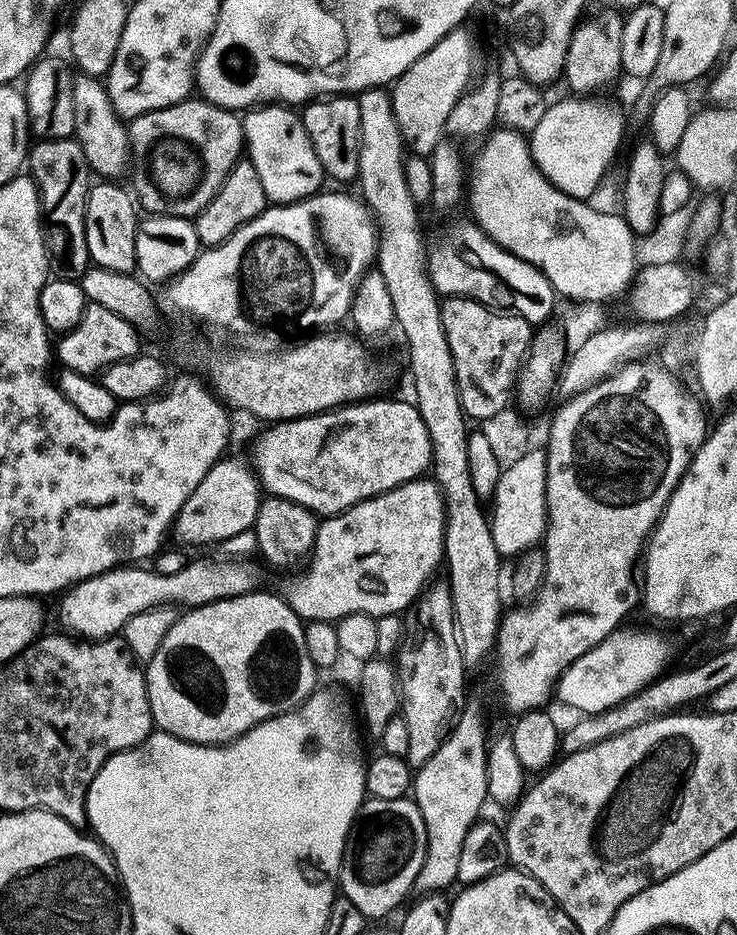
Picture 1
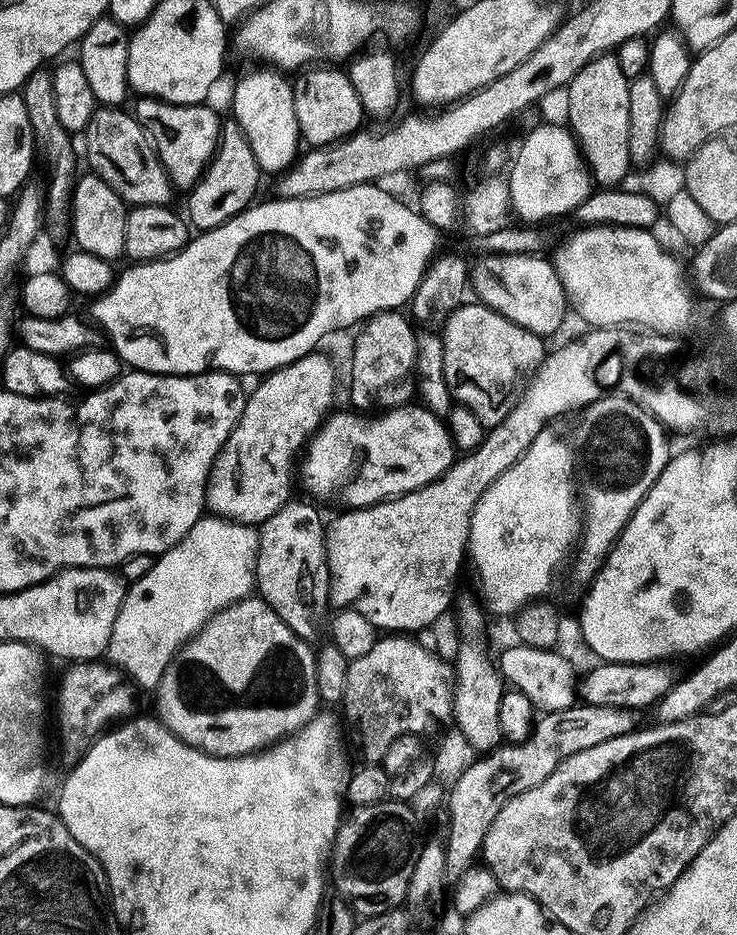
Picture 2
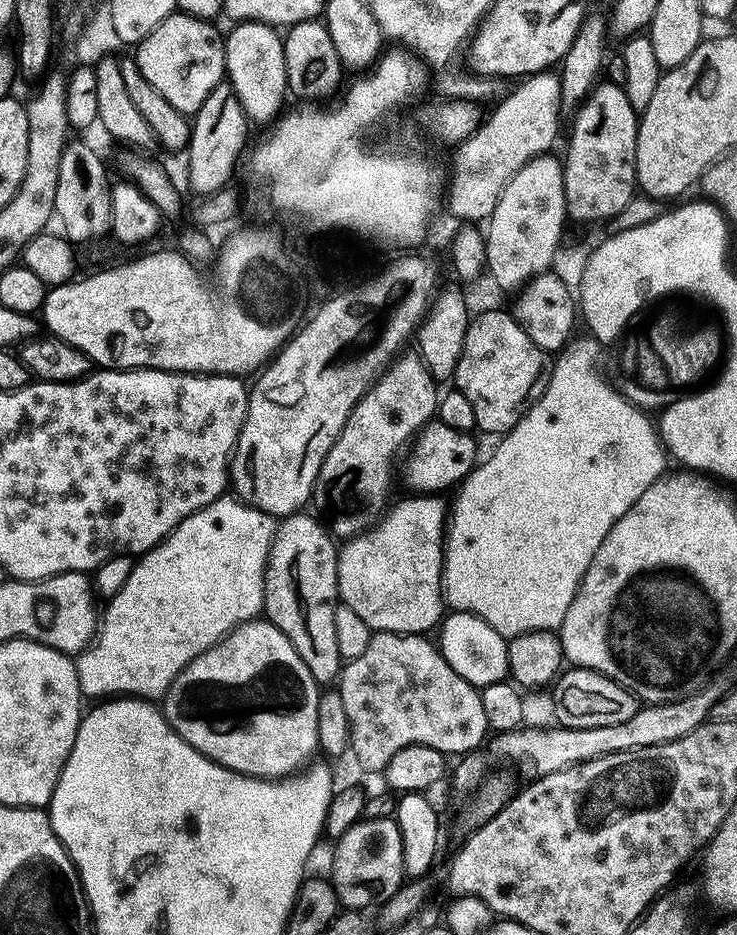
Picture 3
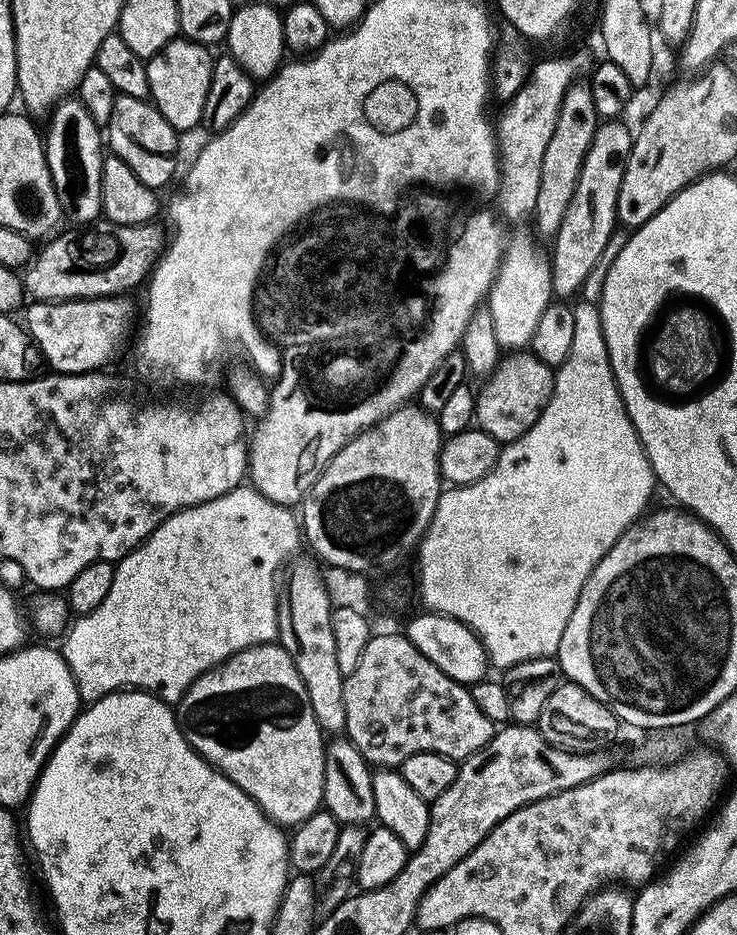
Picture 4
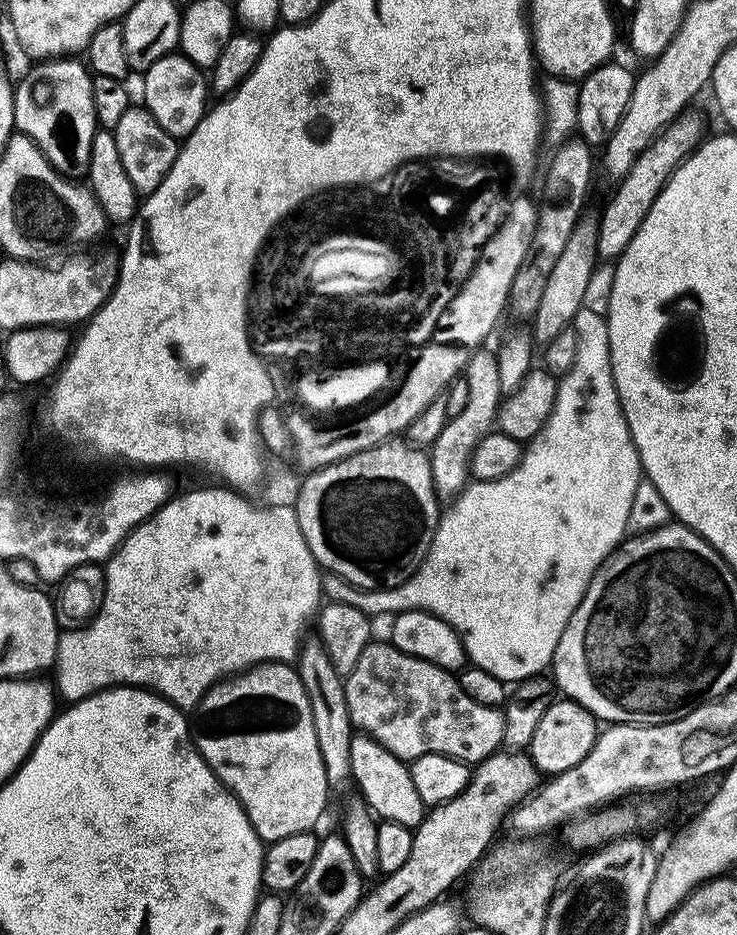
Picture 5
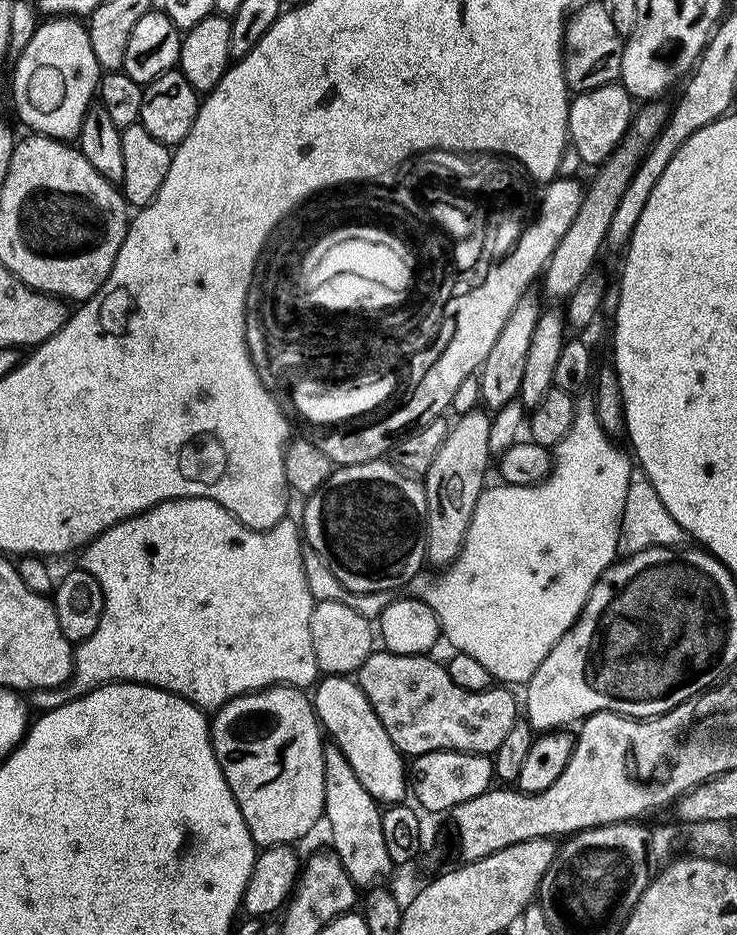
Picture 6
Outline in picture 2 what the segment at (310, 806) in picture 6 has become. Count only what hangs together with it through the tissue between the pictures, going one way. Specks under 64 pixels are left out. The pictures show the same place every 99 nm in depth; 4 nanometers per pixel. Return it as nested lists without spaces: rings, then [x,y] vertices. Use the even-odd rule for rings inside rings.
[[[259,598],[241,600],[239,604],[230,606],[226,611],[216,615],[172,659],[170,666],[164,672],[160,687],[155,693],[156,700],[160,703],[159,719],[164,727],[169,728],[184,744],[188,744],[191,748],[196,748],[208,756],[216,756],[220,760],[233,760],[239,756],[255,756],[256,753],[264,751],[265,748],[270,748],[272,745],[279,744],[280,741],[287,740],[288,737],[301,732],[321,711],[322,705],[316,685],[316,652],[308,648],[311,648],[309,641],[298,638],[298,634],[294,634],[294,630],[290,630],[290,626],[286,626],[286,622],[282,622],[282,618],[278,618],[278,614],[274,614],[274,610],[265,600]]]

